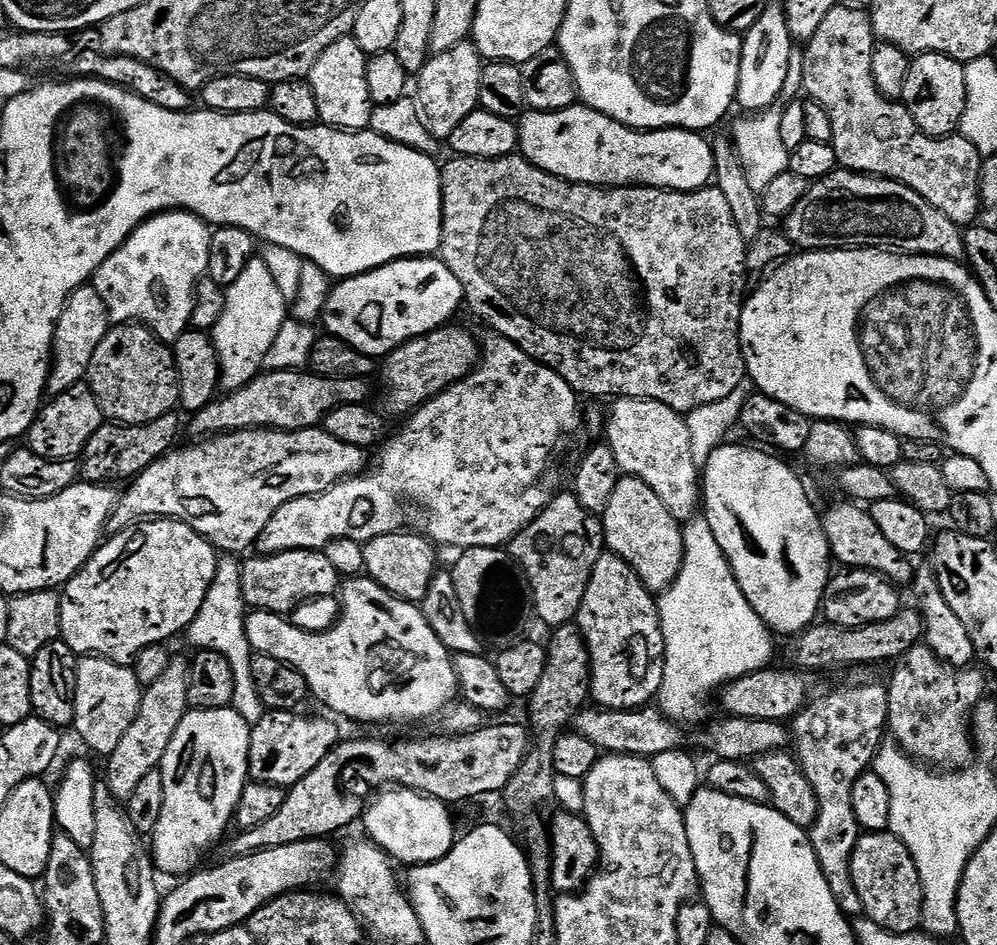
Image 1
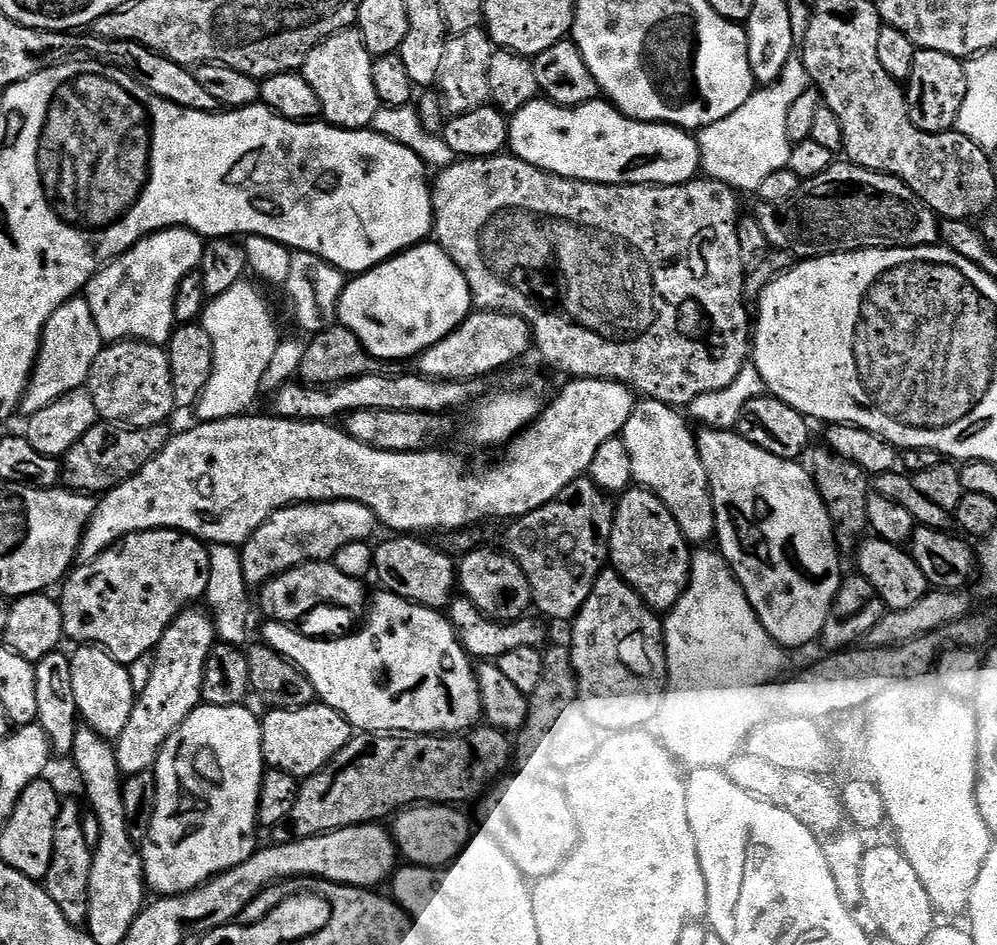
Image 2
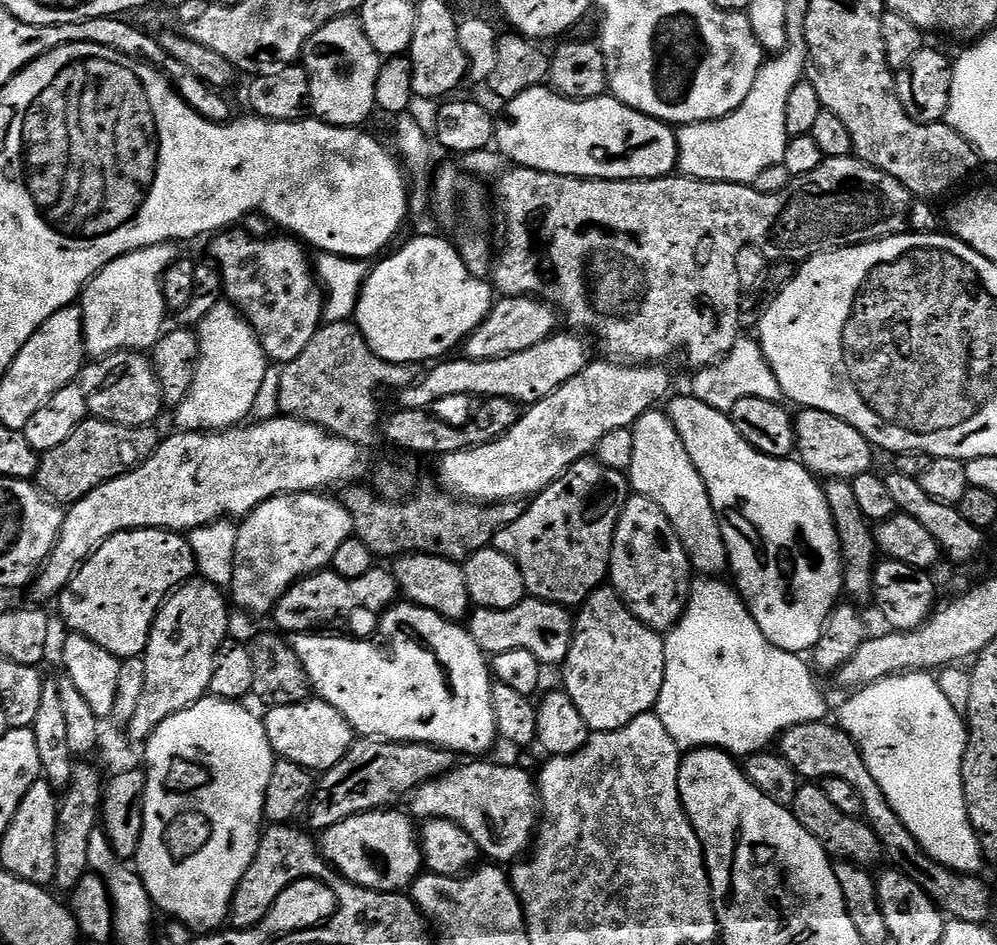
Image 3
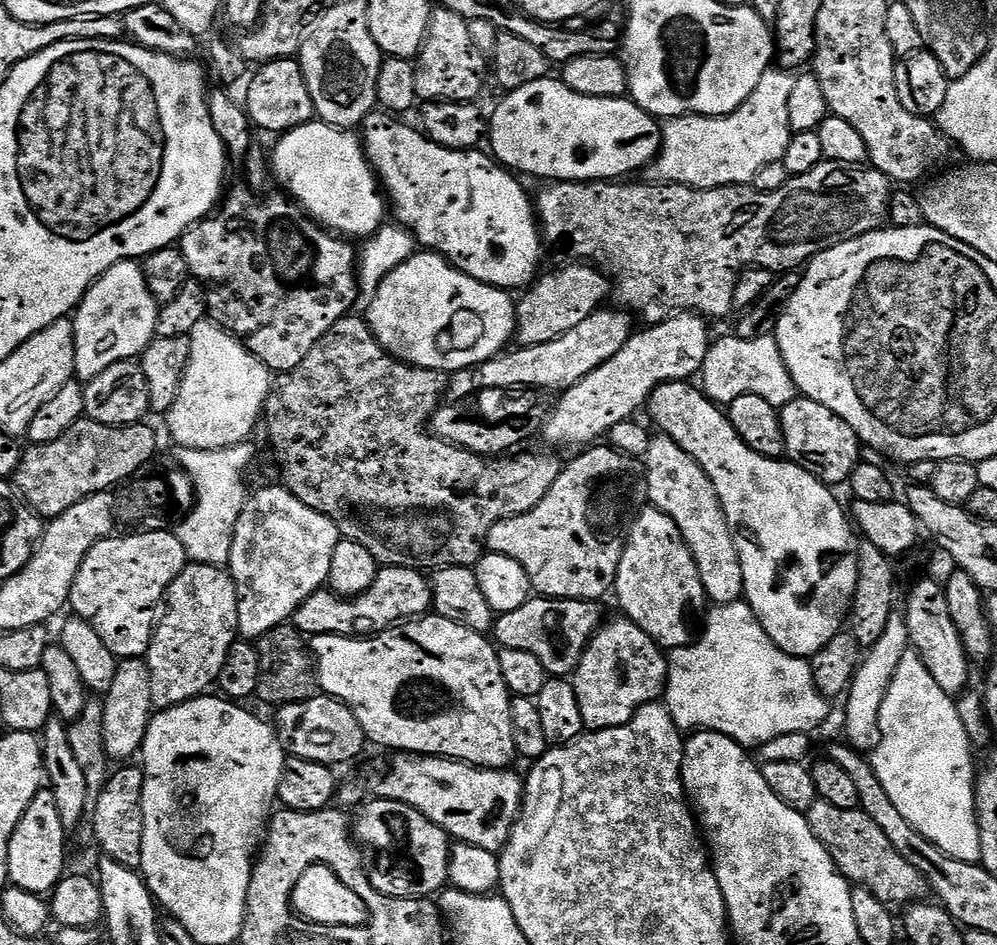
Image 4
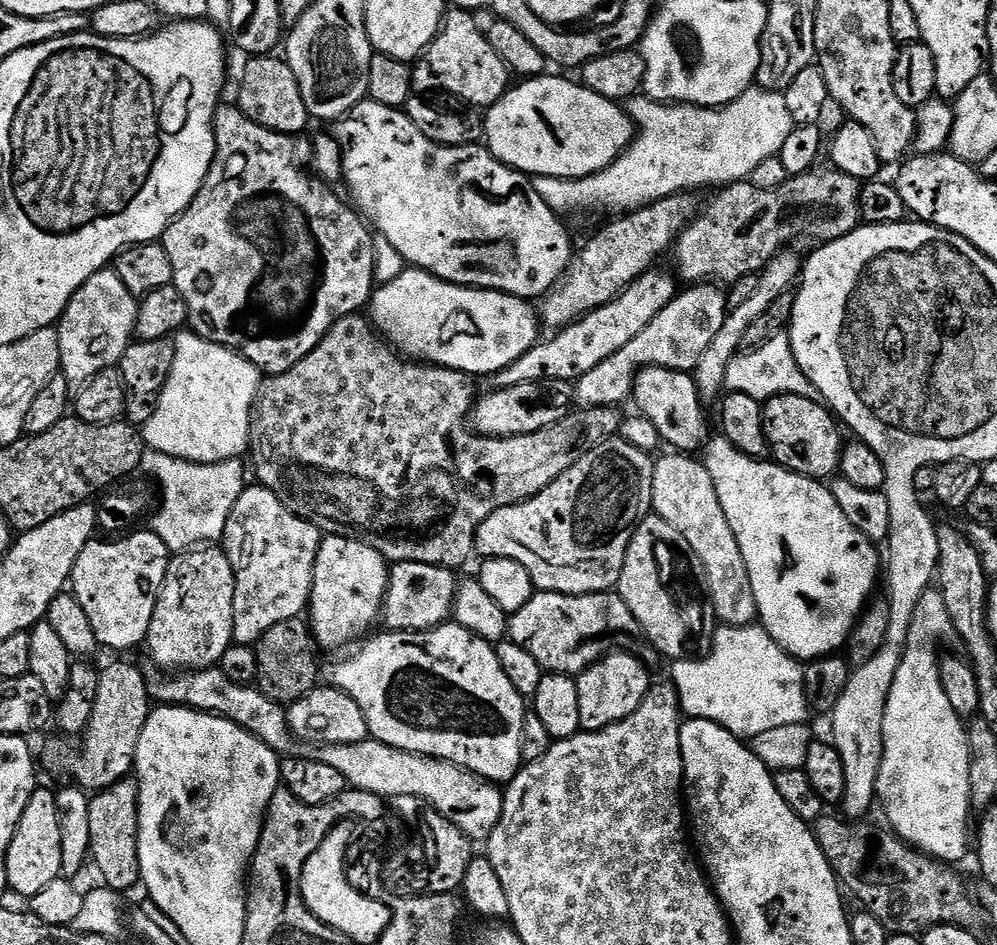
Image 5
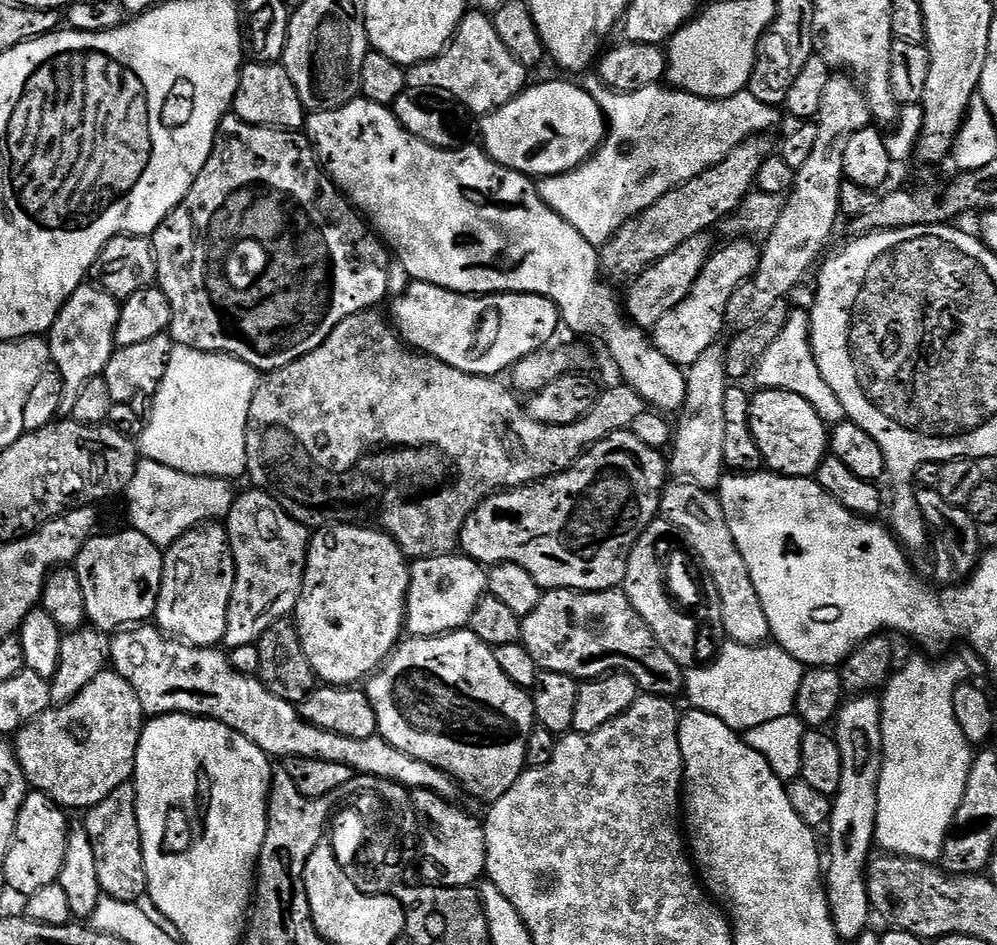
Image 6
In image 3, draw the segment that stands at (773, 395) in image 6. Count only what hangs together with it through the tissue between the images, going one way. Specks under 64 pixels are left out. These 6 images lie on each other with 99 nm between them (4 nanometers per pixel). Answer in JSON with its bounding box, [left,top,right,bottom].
[794,408,874,482]

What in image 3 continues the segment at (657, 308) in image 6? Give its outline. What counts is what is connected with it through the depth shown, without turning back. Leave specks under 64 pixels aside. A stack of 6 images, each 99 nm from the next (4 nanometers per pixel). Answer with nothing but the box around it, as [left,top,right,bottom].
[399,334,590,410]

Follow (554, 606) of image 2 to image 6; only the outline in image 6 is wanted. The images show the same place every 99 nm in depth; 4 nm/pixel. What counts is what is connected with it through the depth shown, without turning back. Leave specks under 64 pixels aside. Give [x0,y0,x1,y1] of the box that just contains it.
[459,430,670,590]

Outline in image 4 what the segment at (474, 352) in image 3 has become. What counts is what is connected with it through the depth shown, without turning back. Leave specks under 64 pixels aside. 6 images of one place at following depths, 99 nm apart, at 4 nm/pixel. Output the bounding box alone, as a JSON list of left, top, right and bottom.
[514,262,610,348]

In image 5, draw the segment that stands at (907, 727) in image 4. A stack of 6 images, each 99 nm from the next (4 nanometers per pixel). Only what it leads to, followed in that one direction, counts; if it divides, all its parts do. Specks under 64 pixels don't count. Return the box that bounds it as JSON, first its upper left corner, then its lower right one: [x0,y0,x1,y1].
[876,587,973,862]

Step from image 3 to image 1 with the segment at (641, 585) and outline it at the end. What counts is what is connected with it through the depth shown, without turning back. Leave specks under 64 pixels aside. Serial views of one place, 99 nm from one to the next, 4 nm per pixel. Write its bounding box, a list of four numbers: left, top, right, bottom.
[602,476,684,594]

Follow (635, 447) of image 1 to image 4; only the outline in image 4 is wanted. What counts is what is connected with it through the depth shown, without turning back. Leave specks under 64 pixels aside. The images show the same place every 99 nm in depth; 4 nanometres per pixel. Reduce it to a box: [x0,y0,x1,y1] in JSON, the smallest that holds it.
[642,435,744,605]

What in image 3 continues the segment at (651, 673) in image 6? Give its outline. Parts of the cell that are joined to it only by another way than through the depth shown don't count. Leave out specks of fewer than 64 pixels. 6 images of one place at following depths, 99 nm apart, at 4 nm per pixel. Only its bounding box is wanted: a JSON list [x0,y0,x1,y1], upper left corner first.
[466,598,574,666]

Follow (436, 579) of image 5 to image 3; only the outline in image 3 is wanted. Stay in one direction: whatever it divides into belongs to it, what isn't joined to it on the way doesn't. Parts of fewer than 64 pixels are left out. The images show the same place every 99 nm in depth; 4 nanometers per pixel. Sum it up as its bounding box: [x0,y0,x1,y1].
[270,566,398,638]

